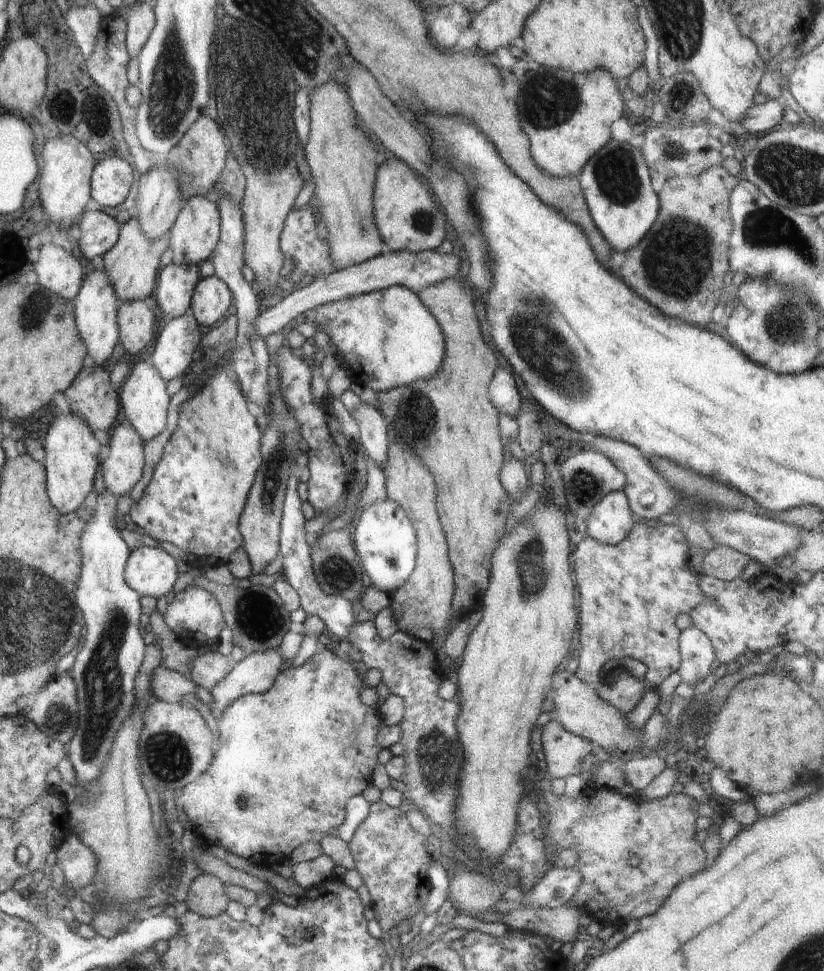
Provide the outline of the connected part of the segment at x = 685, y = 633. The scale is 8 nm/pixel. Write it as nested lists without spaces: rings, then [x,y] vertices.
[[[688,627],[679,634],[681,665],[678,672],[682,682],[696,686],[712,671],[715,652],[710,639],[699,628]]]

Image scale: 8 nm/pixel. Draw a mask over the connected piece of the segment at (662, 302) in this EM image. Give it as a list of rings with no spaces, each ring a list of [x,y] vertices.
[[[710,167],[697,177],[671,177],[659,187],[660,210],[646,236],[624,253],[620,276],[629,288],[667,317],[706,329],[729,268],[729,238],[733,229],[729,196],[740,181],[725,167]]]

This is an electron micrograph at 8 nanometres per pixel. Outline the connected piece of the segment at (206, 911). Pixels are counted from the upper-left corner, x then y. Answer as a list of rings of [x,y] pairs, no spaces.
[[[203,873],[192,881],[185,902],[188,910],[203,917],[215,917],[225,912],[229,898],[218,877]]]

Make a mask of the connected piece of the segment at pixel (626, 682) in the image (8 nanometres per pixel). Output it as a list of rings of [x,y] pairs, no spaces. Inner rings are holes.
[[[633,658],[610,659],[604,663],[598,680],[591,686],[602,700],[612,703],[628,716],[648,688],[646,671],[645,664]]]

